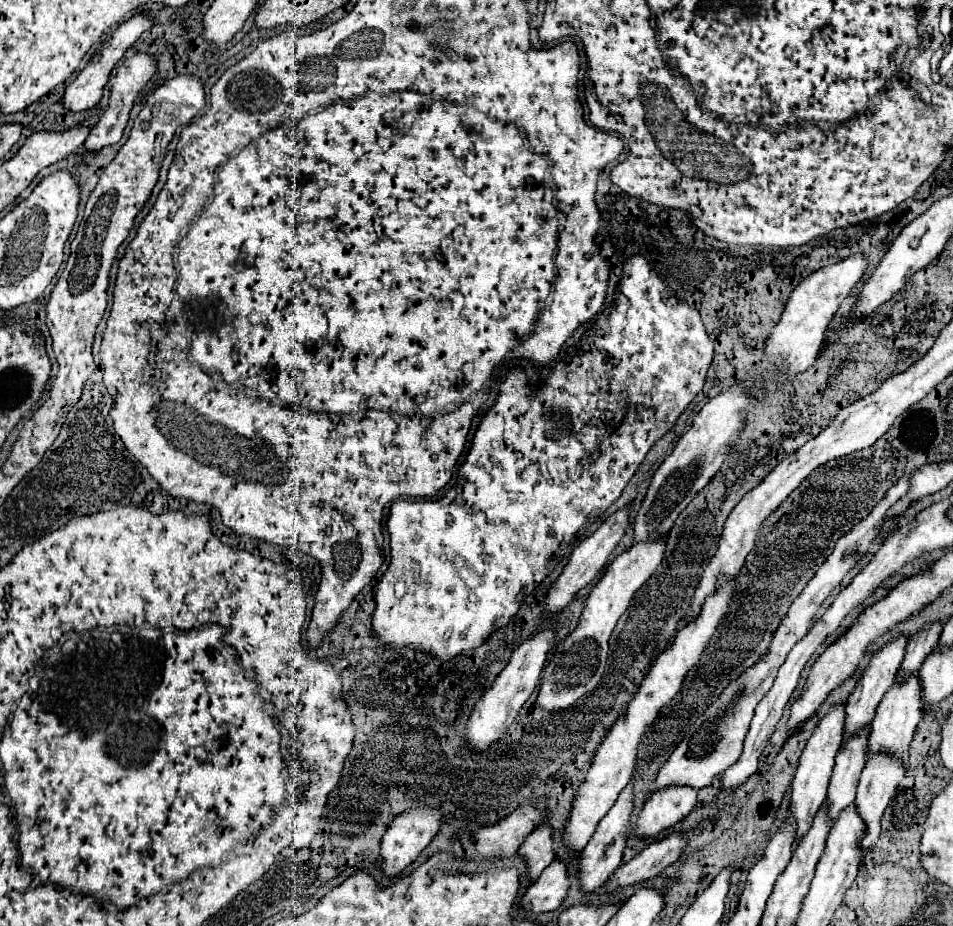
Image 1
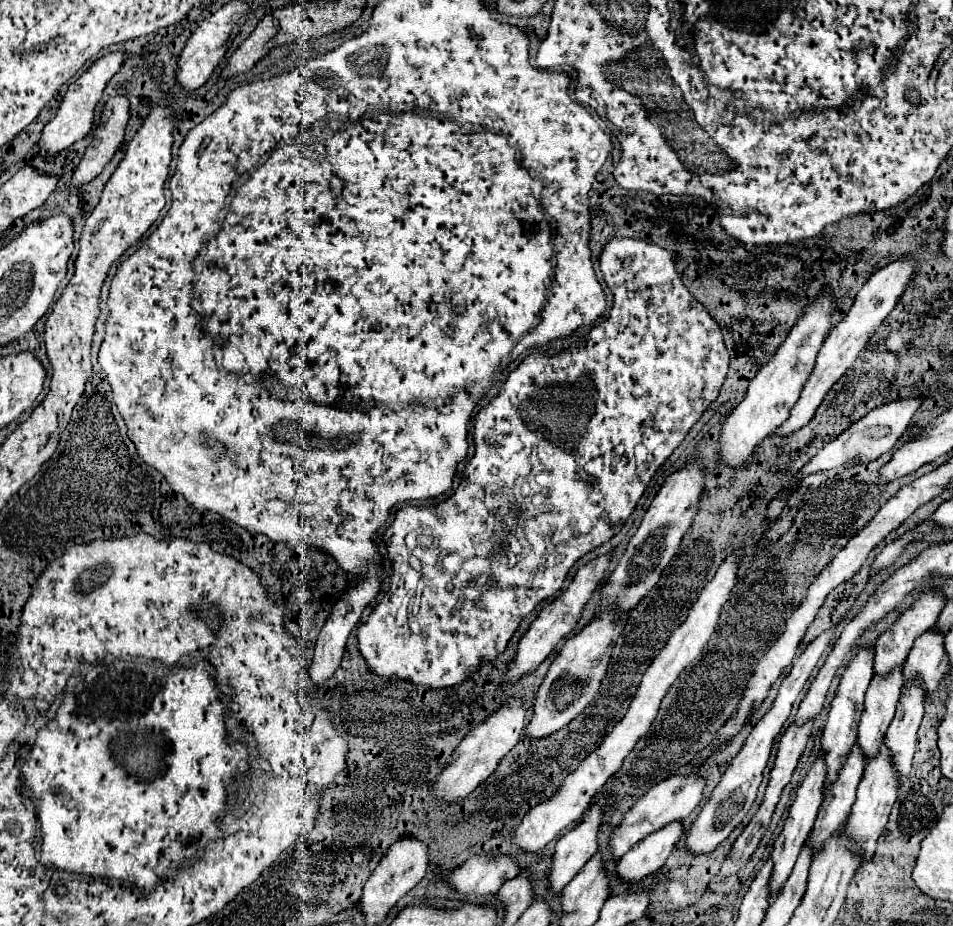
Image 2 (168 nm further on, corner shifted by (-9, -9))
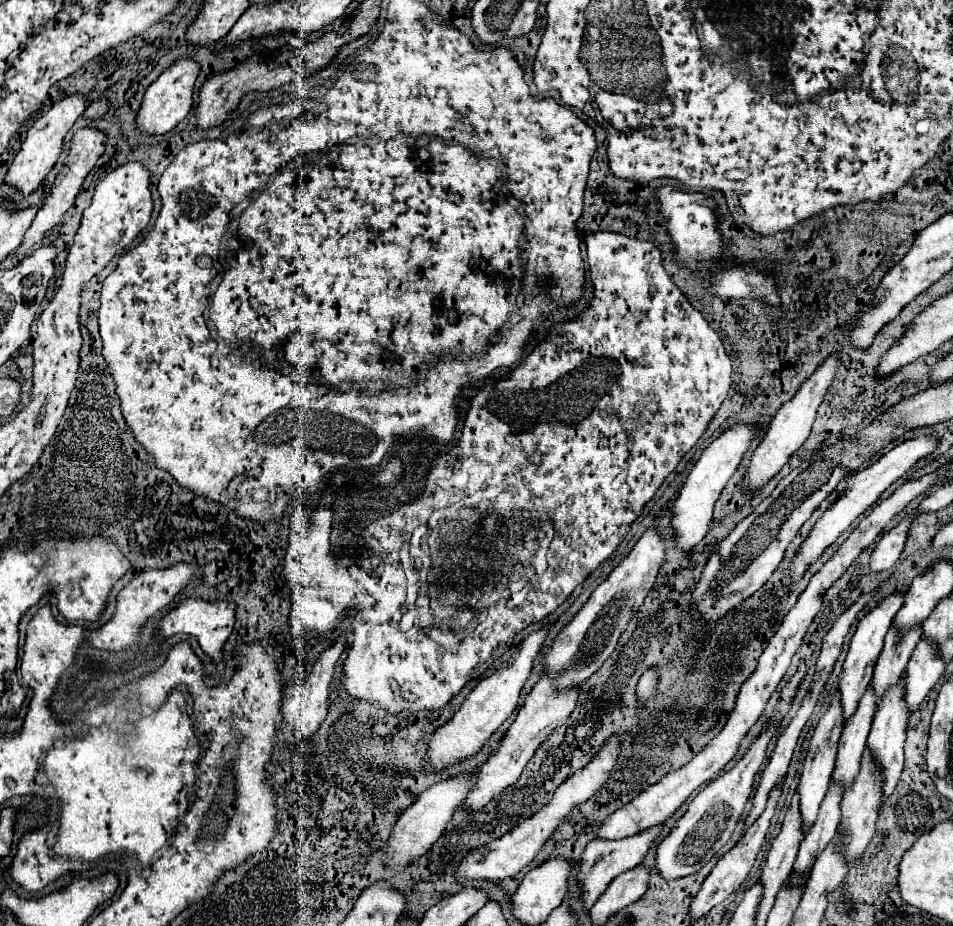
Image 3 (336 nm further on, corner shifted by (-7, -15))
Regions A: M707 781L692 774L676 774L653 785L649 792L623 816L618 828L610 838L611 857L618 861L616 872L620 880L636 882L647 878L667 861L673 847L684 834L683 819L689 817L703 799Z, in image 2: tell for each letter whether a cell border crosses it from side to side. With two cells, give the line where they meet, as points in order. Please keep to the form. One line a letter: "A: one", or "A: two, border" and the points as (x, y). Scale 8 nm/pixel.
A: two, border (682, 820), (671, 820), (661, 828), (647, 834), (635, 842), (617, 860)

